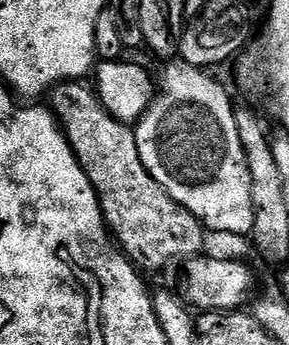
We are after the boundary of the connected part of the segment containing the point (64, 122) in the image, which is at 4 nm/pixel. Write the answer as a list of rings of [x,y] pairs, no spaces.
[[[81,81],[59,82],[49,95],[49,109],[70,141],[72,152],[98,193],[102,215],[121,251],[139,271],[162,270],[174,261],[199,257],[207,235],[192,212],[185,210],[144,168],[136,136],[125,122],[119,122],[102,106],[97,93]]]

